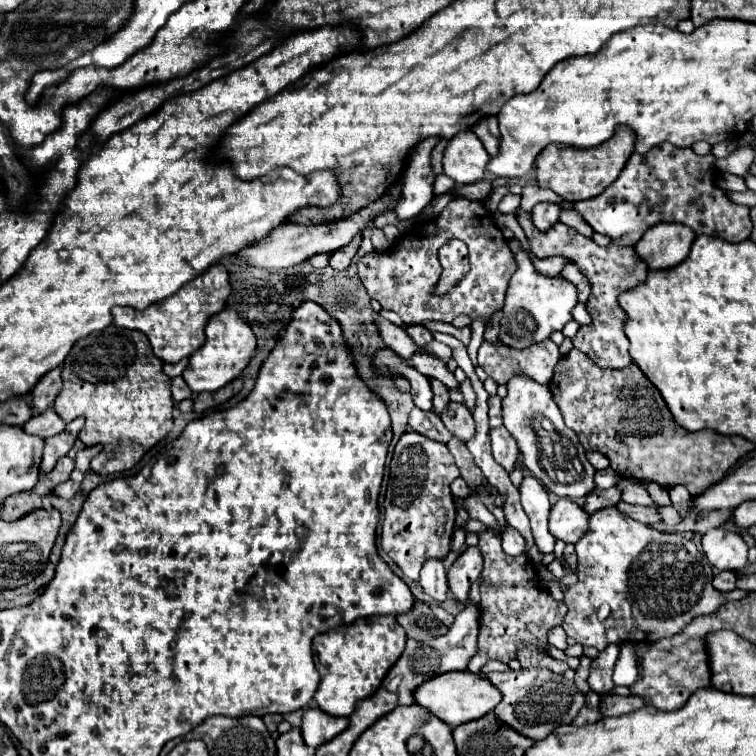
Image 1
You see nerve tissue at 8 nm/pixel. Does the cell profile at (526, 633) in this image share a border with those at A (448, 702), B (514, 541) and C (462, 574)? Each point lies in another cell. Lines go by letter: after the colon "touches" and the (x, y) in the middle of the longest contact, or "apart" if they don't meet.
A: touches (473, 672)
B: touches (507, 553)
C: touches (482, 560)

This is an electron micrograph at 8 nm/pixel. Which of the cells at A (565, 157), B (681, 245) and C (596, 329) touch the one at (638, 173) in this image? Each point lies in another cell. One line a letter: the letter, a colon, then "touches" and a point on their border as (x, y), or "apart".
A: touches (609, 185)
B: touches (667, 222)
C: touches (622, 246)

